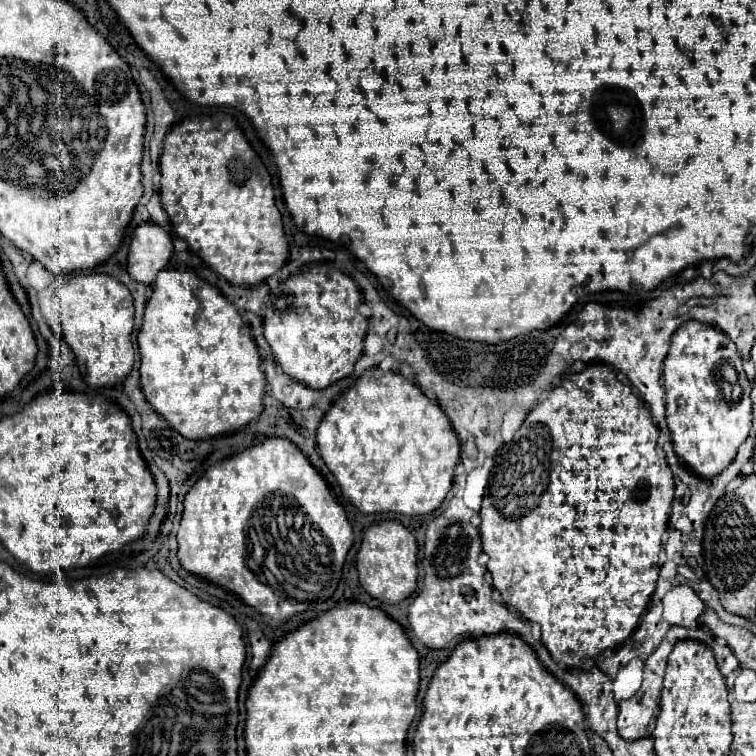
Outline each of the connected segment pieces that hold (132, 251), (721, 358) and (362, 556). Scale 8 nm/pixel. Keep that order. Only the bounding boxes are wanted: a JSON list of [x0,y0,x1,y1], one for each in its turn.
[[127,222,173,284],[663,320,751,478],[357,520,417,604]]

